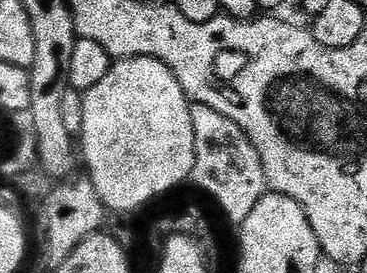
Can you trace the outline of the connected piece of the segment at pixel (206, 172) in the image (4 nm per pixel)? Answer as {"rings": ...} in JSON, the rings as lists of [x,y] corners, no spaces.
{"rings":[[[191,104],[192,127],[196,131],[196,159],[193,184],[198,184],[216,204],[228,220],[240,223],[252,215],[252,207],[260,203],[266,192],[266,172],[256,147],[248,135],[228,115],[212,111],[212,107]]]}

